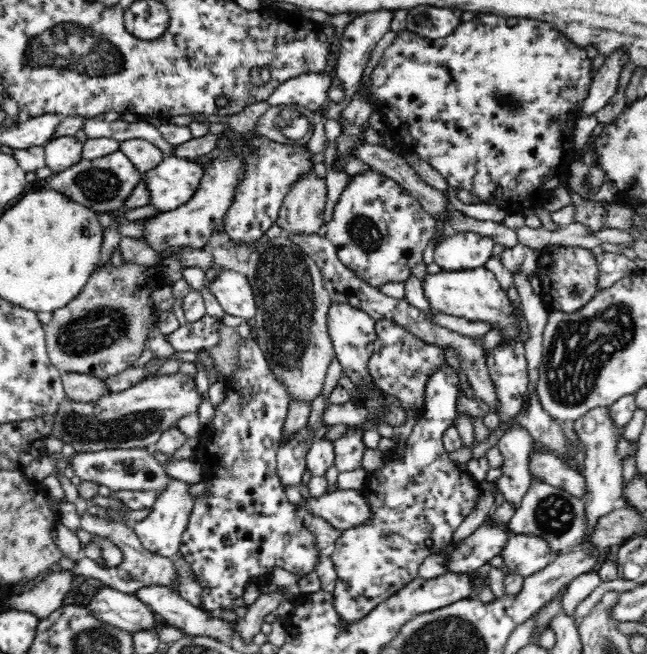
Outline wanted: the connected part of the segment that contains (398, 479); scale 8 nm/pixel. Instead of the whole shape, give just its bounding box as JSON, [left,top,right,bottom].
[332,361,480,622]

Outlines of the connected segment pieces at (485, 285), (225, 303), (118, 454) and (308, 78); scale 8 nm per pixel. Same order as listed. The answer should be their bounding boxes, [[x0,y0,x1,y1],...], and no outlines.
[[422,266,523,346],[209,270,256,322],[69,448,171,494],[267,73,333,111]]

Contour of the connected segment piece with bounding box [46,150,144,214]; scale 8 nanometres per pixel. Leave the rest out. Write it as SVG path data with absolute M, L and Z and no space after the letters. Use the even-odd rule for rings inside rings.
M120 150L107 154L102 158L80 159L78 164L55 173L52 180L46 185L68 196L71 200L96 211L96 213L110 213L118 211L132 194L134 187L142 181L144 173L136 170L128 156Z

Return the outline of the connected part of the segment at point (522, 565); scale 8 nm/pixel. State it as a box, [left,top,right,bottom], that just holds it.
[500,534,558,577]

